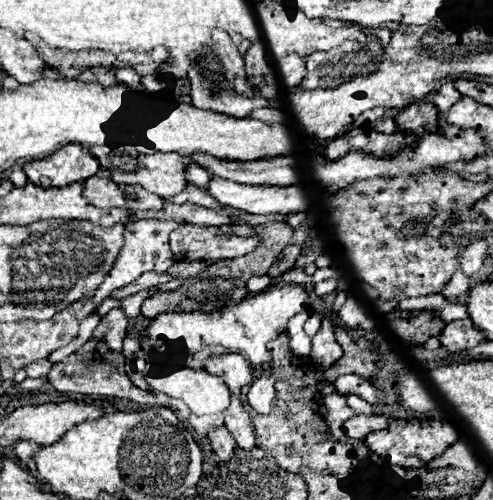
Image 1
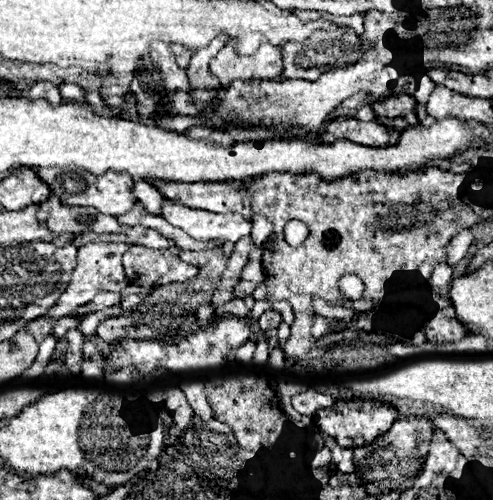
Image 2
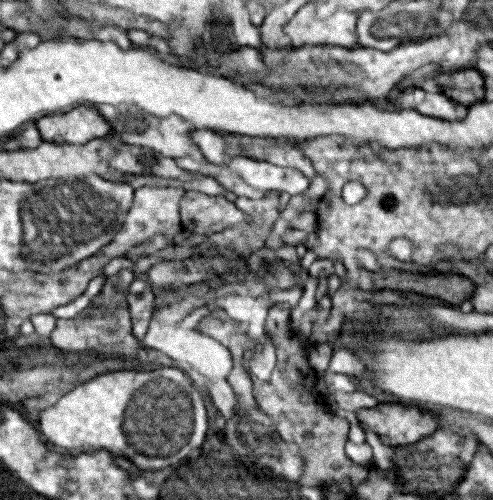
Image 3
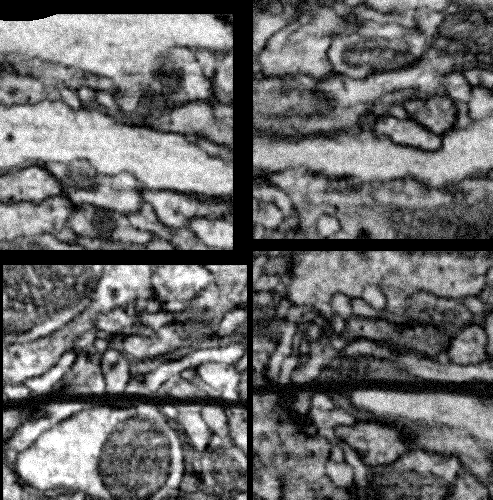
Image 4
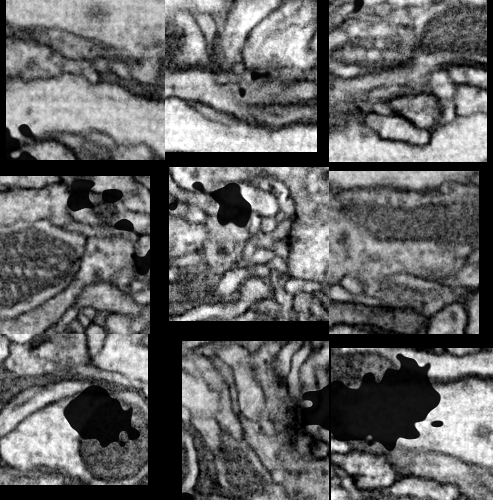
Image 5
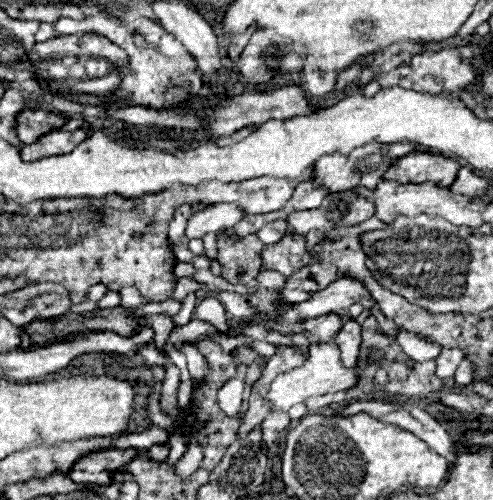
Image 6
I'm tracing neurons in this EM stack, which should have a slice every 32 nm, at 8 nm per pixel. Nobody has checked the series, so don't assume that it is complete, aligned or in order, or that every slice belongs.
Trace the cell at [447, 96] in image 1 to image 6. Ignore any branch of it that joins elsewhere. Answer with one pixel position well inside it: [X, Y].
[11, 104]

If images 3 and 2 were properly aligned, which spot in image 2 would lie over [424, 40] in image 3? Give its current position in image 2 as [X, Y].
[351, 66]

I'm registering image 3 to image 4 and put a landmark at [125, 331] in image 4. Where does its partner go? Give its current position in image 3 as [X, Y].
[151, 261]

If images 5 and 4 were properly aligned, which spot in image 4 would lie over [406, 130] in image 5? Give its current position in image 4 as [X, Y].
[419, 134]

